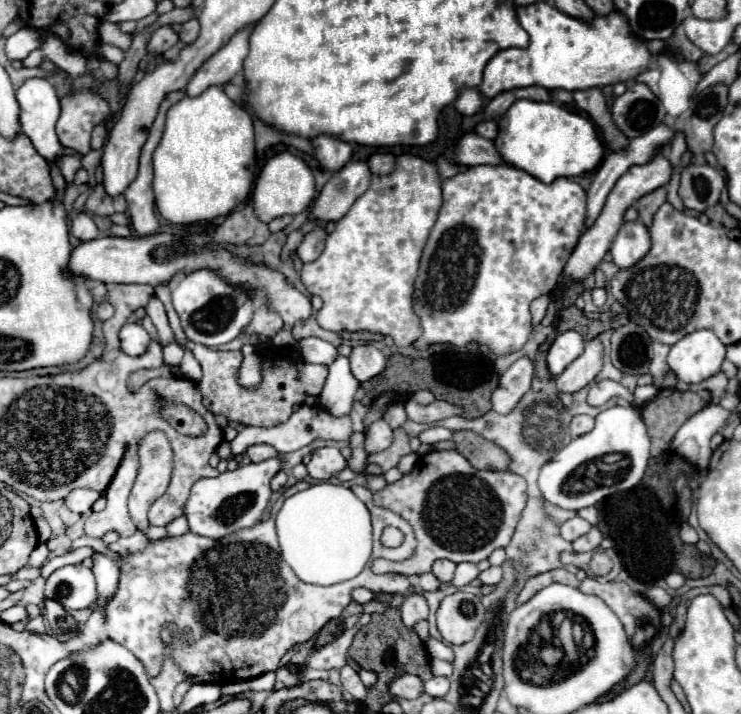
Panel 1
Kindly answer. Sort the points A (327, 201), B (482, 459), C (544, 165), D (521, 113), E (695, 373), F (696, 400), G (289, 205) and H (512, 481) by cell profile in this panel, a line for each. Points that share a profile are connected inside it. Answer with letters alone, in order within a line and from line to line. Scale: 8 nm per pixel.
A
B
C D
E
F
G
H

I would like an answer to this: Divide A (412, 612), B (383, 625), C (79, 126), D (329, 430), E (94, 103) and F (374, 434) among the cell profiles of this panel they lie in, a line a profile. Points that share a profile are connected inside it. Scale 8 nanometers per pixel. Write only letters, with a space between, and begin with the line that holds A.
A
B
C E
D
F

